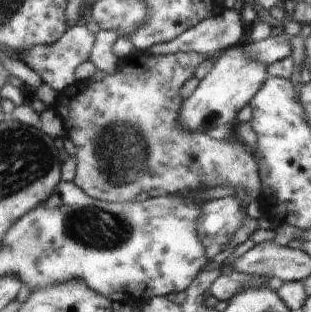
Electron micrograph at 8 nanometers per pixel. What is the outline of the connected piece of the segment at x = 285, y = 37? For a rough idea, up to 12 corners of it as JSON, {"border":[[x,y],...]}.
{"border":[[285,32],[244,45],[245,54],[268,66],[291,54]]}

